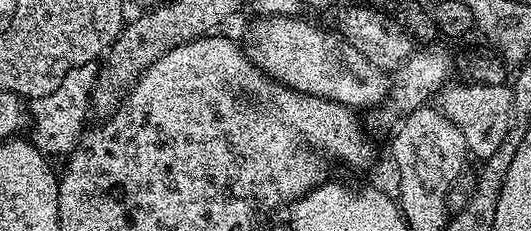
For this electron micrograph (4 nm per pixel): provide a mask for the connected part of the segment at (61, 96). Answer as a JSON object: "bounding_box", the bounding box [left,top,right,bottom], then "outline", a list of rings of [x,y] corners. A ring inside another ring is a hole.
{"bounding_box":[29,62,99,158],"outline":[[[96,62],[74,67],[62,79],[62,86],[58,87],[56,92],[31,100],[29,103],[30,124],[32,128],[34,126],[34,134],[31,134],[30,140],[43,155],[50,158],[60,154],[68,156],[82,140],[86,130],[86,125],[84,126],[86,112],[89,113],[90,110],[90,101],[98,80],[98,70],[99,65]]]}

